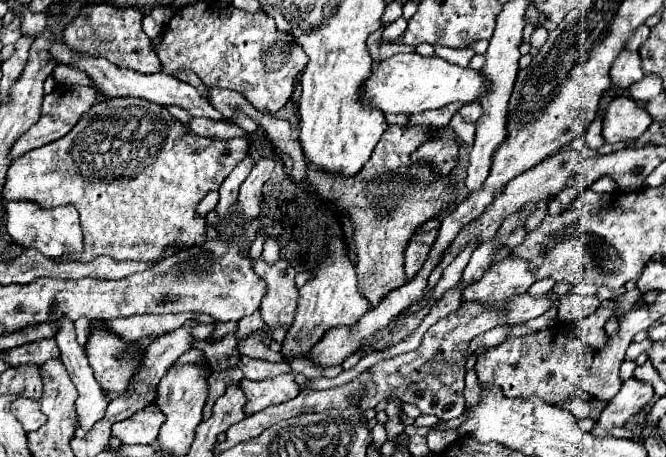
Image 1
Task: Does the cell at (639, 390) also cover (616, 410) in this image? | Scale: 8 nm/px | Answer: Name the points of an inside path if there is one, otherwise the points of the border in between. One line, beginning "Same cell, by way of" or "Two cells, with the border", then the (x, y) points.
Same cell, by way of (627, 396)

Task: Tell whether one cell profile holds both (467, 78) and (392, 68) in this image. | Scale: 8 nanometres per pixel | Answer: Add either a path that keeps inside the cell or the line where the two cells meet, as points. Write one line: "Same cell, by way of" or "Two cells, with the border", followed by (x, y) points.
Same cell, by way of (454, 90), (424, 79)

